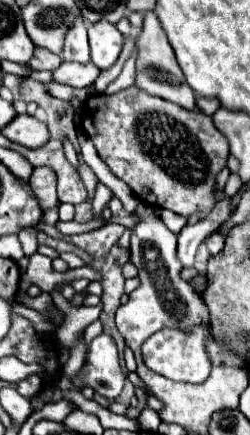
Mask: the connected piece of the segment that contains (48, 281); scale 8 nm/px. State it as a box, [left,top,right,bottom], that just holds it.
[20,254,100,294]

